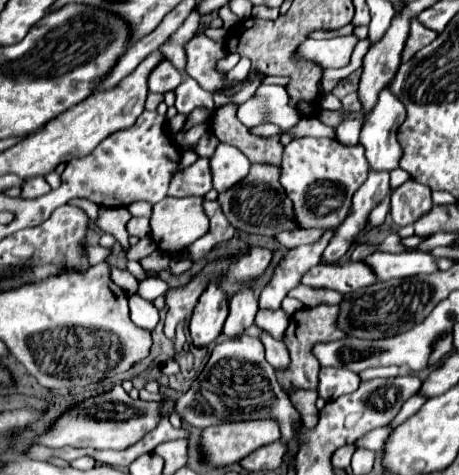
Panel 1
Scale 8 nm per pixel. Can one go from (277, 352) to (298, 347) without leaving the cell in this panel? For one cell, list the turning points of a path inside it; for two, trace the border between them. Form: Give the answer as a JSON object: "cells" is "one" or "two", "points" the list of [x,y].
{"cells":"two","points":[[276,372],[288,370],[291,364],[291,356],[284,341]]}

